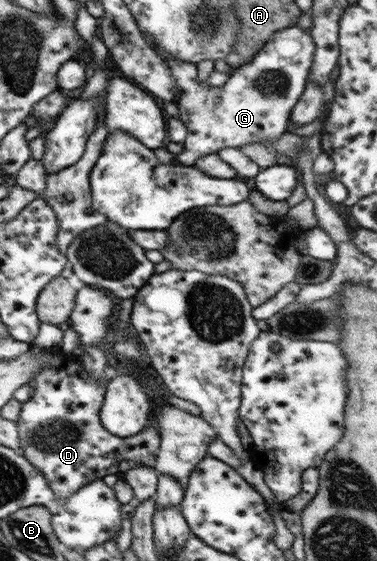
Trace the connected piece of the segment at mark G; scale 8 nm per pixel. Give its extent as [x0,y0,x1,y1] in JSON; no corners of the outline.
[165,27,315,166]

